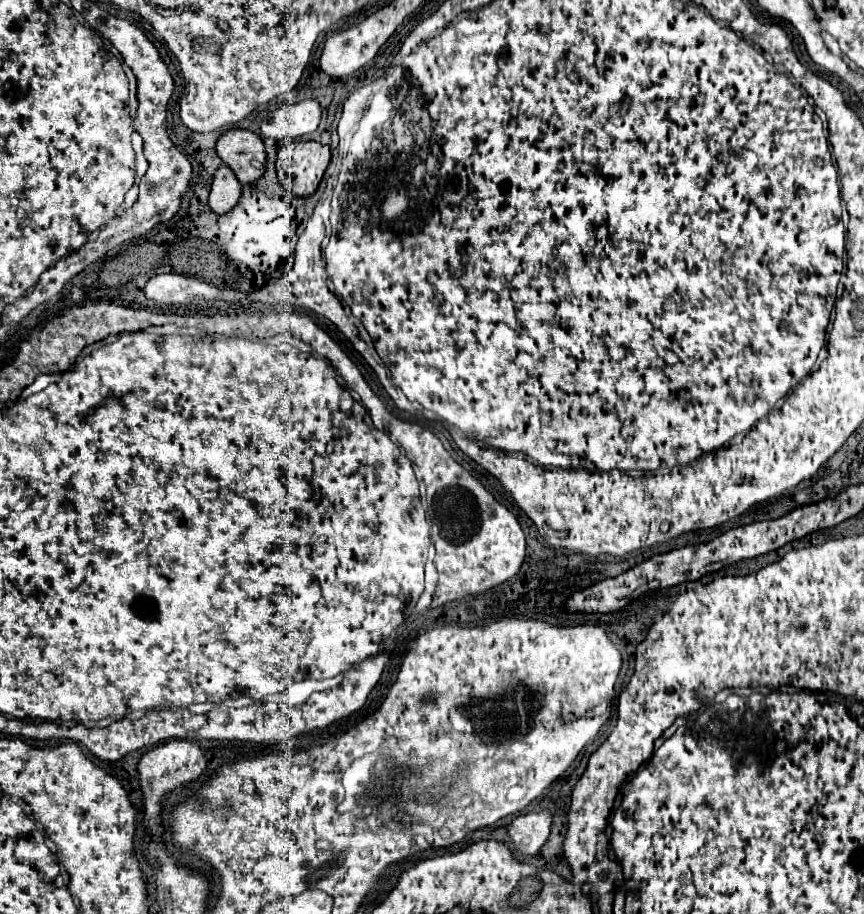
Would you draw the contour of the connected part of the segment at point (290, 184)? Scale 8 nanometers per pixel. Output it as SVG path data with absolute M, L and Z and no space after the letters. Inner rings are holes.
M293 142L279 150L277 174L285 190L295 196L311 196L331 160L329 146L319 142ZM313 178L313 188L311 188Z

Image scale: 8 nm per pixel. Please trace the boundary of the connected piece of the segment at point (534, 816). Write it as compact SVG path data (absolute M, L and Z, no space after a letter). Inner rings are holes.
M547 810L529 812L513 818L513 822L507 828L511 848L515 848L525 856L535 856L549 838L549 828L551 828L551 814Z

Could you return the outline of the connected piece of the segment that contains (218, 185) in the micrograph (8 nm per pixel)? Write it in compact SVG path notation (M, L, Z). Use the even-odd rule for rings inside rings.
M221 166L215 172L215 180L211 184L209 206L215 214L227 214L237 206L241 198L241 182L235 178L229 166Z

